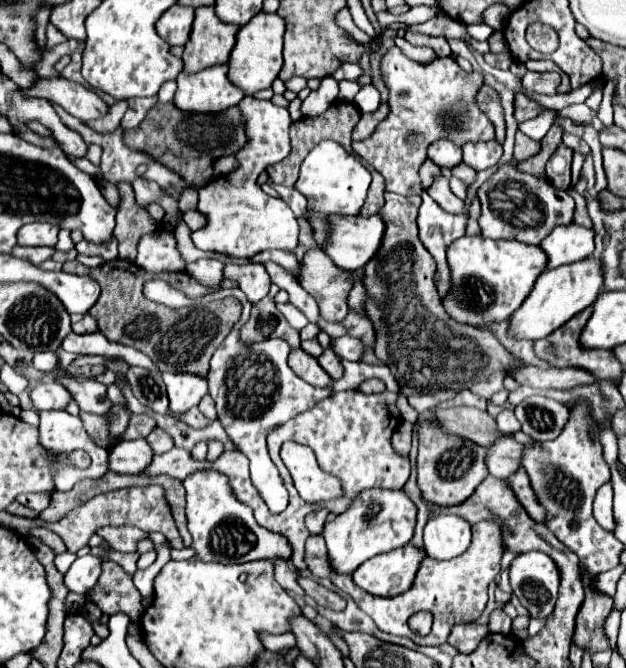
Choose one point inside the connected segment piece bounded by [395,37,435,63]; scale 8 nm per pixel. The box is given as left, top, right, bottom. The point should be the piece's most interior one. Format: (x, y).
(420, 54)

